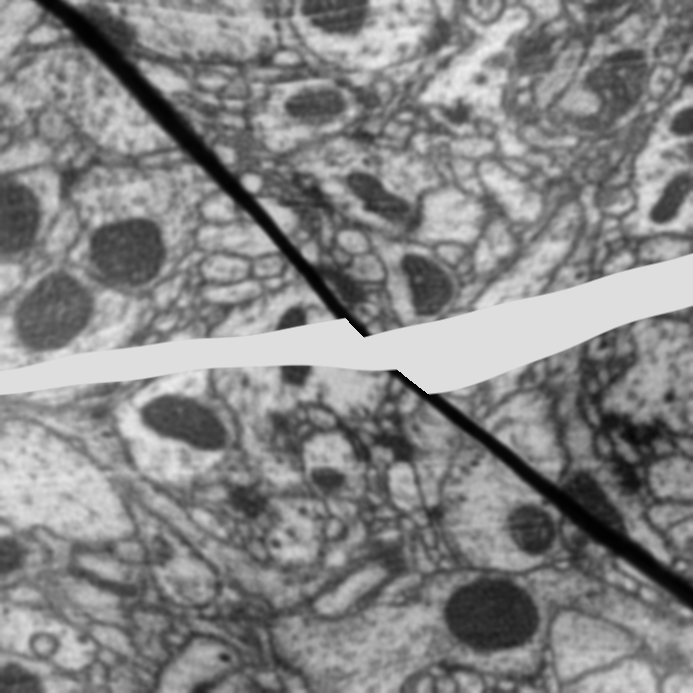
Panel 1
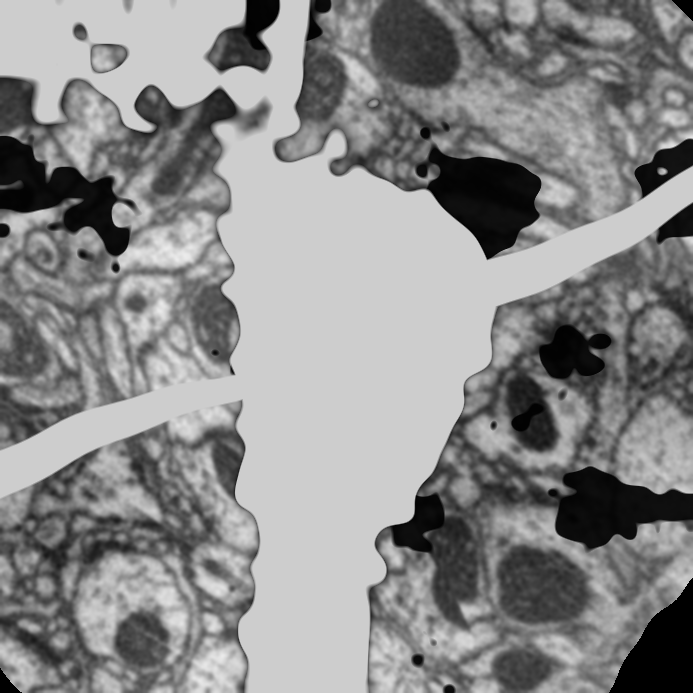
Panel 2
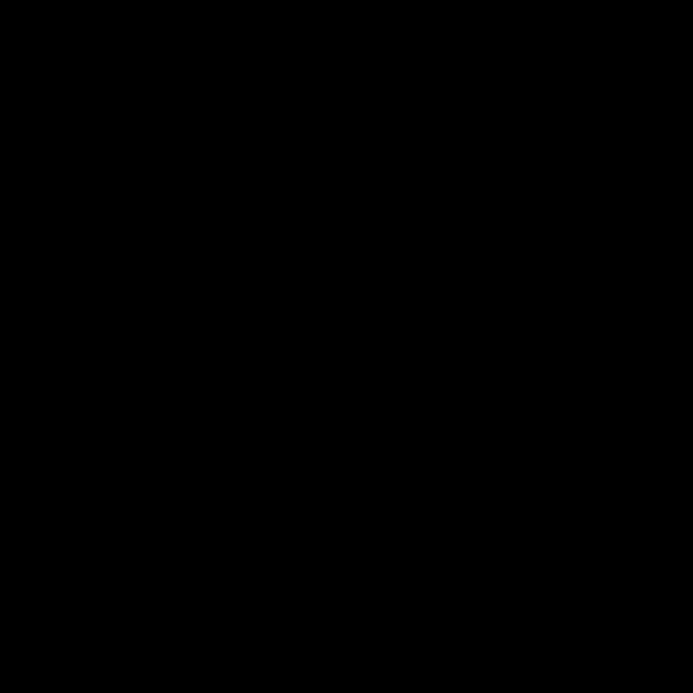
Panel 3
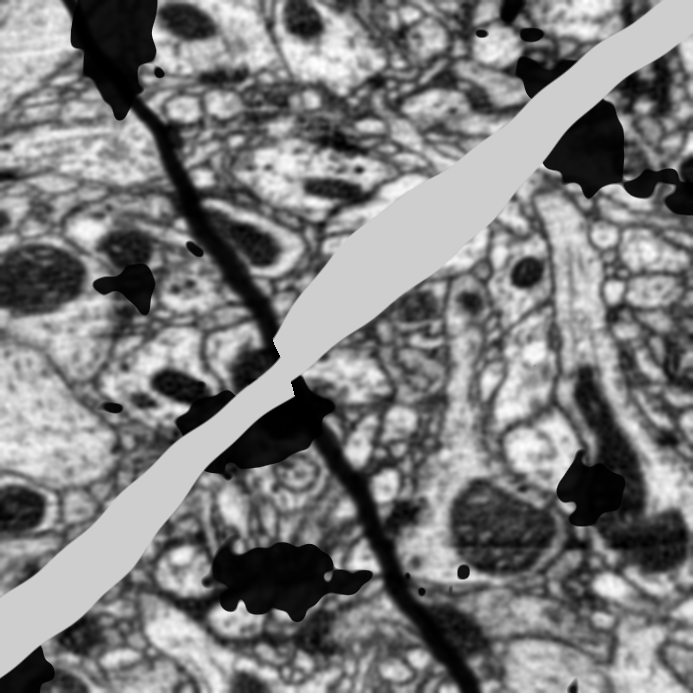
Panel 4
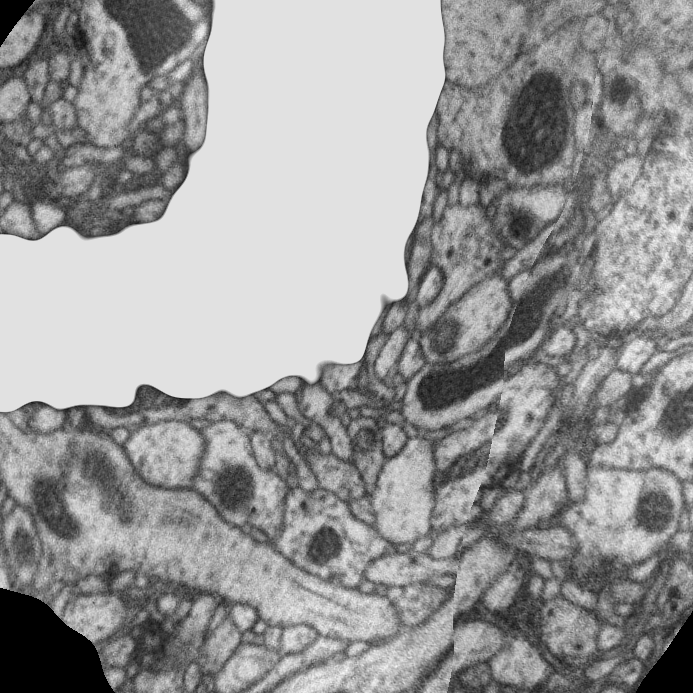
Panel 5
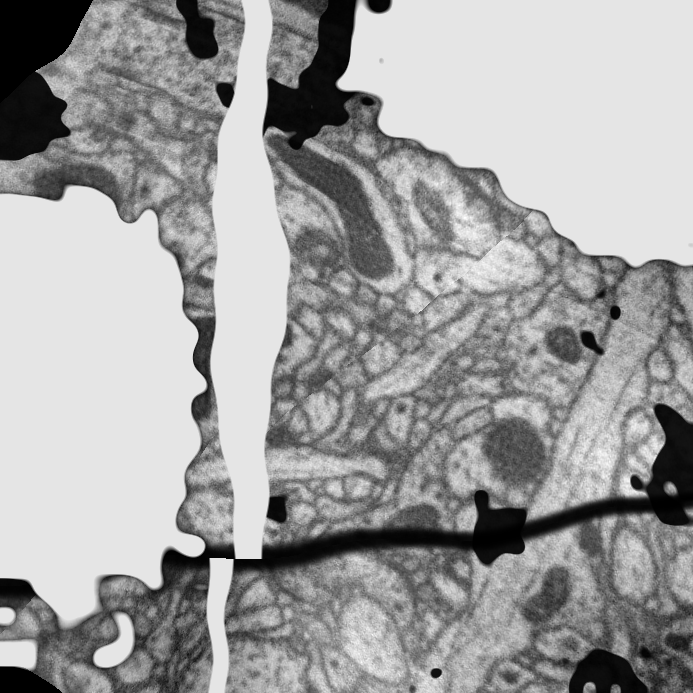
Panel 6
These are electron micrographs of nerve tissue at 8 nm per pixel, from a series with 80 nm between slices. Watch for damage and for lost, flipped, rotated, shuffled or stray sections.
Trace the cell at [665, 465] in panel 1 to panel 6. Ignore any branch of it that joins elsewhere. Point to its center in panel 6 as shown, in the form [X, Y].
[634, 574]

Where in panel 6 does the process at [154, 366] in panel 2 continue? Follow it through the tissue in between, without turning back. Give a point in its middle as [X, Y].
[489, 264]

